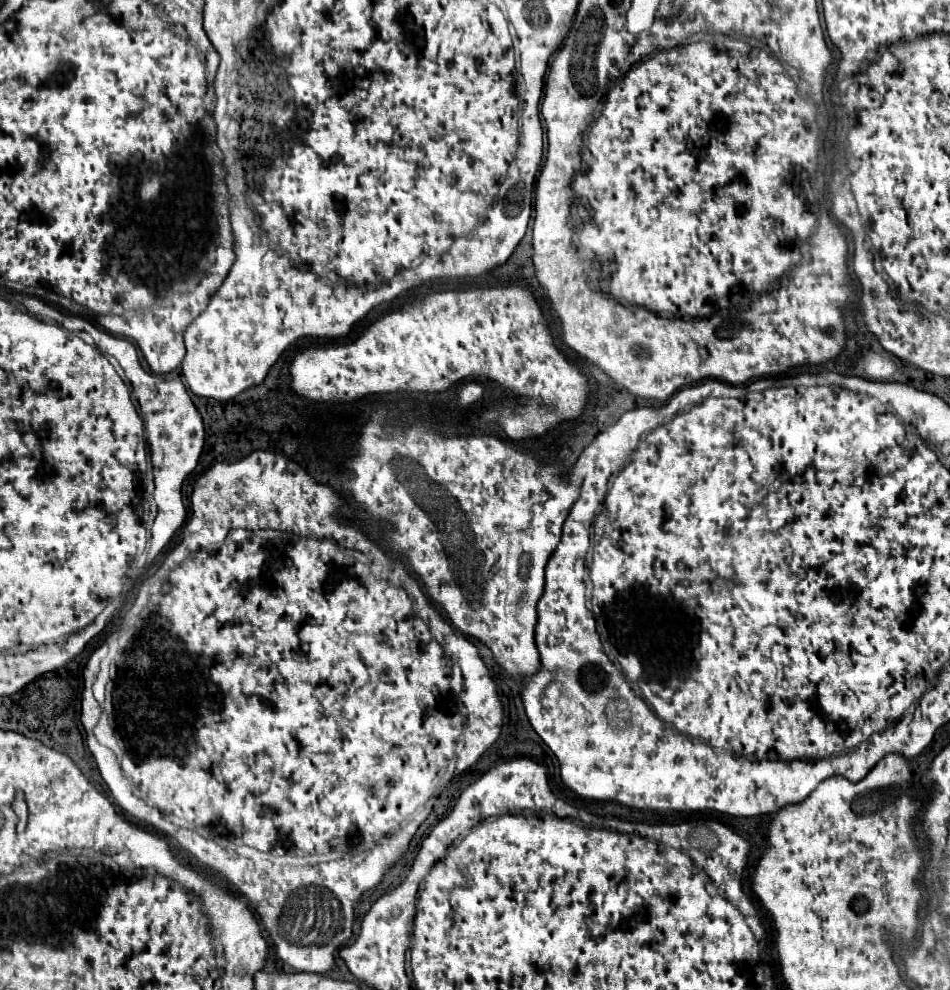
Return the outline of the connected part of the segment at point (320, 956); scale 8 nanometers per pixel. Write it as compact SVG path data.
M275 935L275 947L279 947L277 955L287 965L291 965L295 971L307 971L307 973L327 973L333 967L333 953L343 943L335 943L331 939L331 947L327 943L311 943L311 947L295 947L295 943L287 943L283 935Z

